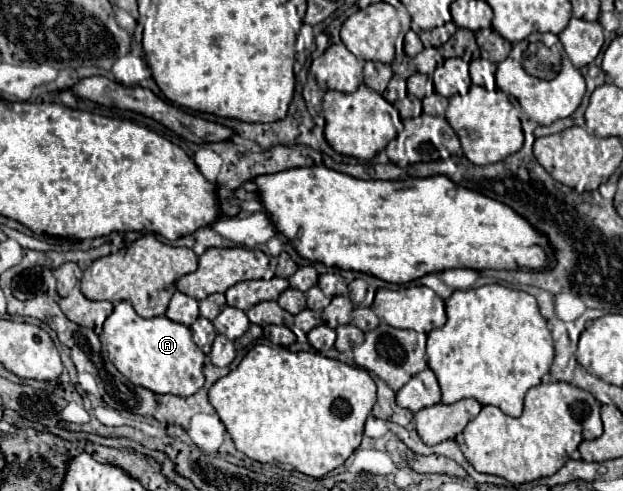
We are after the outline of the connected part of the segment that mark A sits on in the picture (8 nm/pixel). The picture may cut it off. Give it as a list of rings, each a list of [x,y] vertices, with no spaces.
[[[129,301],[115,305],[113,313],[103,324],[100,335],[103,347],[109,351],[113,365],[133,383],[153,393],[171,393],[189,397],[197,393],[203,383],[203,359],[205,353],[193,343],[191,329],[167,319],[165,315],[143,319],[135,313]]]

